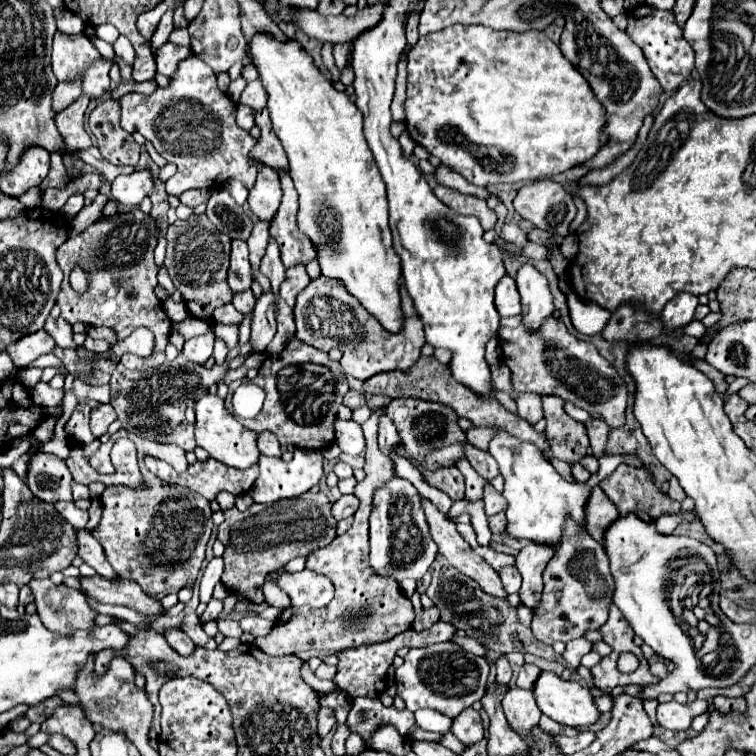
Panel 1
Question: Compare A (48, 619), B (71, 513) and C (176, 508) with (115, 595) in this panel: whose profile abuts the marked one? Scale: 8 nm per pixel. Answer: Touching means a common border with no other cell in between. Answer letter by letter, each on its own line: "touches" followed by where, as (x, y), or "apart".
A: touches (85, 593)
B: apart
C: touches (139, 586)

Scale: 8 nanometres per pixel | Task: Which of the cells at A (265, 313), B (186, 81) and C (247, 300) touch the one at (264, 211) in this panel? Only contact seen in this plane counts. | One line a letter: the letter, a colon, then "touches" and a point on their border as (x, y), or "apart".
A: apart
B: touches (256, 177)
C: apart

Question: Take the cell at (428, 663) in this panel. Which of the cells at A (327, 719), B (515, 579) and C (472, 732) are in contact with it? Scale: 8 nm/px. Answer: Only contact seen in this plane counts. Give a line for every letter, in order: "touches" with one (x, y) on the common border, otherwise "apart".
A: apart
B: apart
C: touches (461, 712)

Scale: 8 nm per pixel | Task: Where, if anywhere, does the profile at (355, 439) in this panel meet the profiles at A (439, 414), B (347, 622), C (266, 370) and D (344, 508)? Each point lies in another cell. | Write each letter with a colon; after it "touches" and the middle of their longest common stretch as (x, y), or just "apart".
A: apart
B: touches (363, 436)
C: touches (334, 425)
D: apart

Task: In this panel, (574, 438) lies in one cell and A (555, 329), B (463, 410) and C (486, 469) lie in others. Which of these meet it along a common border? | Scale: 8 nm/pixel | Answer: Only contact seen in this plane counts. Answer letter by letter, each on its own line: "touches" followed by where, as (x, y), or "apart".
A: touches (554, 395)
B: touches (547, 441)
C: apart

